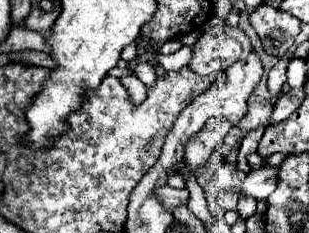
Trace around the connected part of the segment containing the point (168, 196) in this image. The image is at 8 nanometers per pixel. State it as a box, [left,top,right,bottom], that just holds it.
[158,185,190,209]

